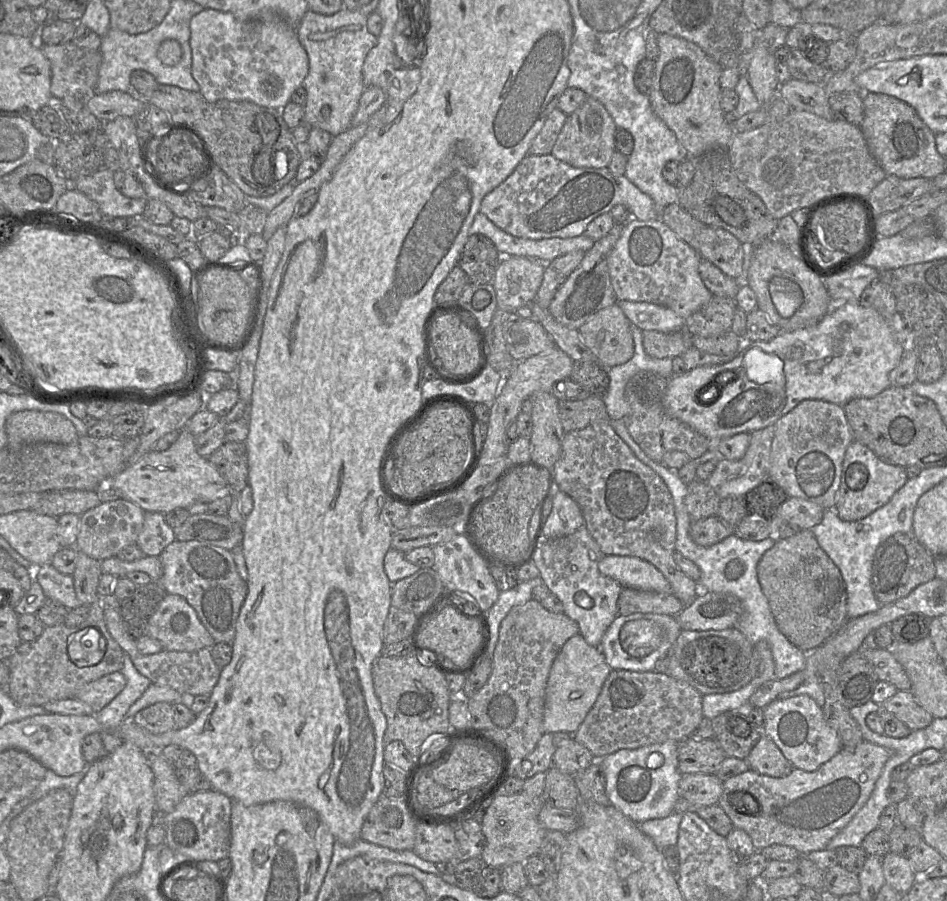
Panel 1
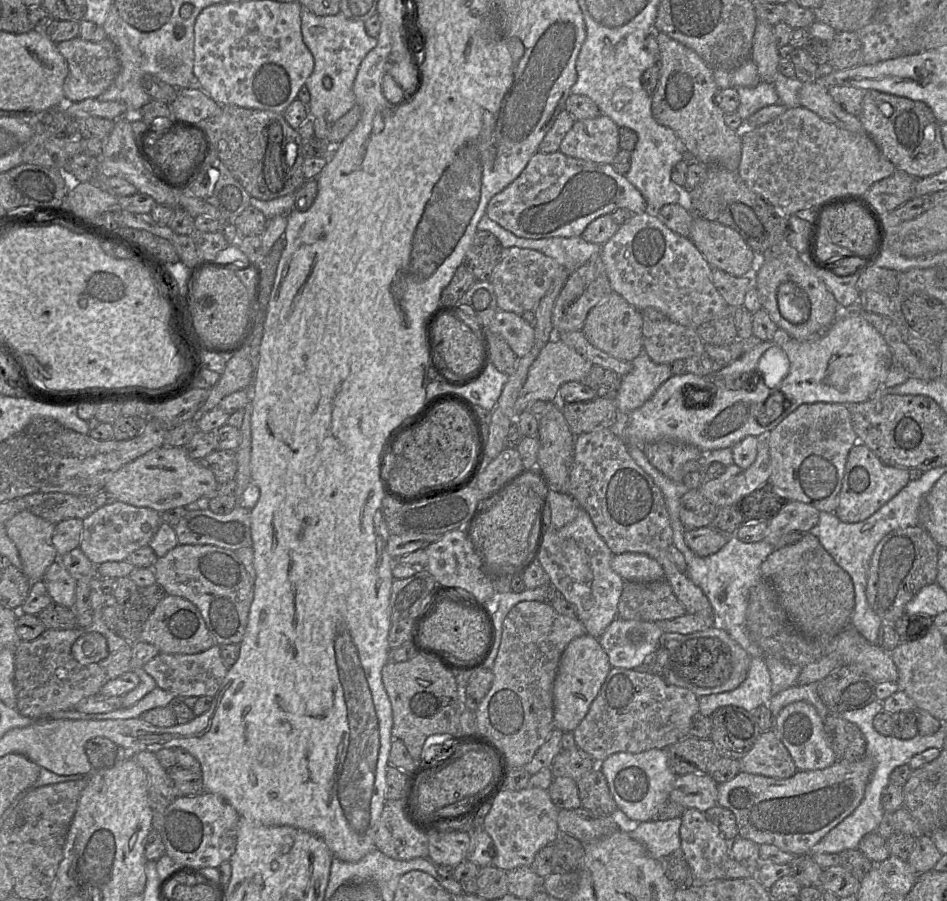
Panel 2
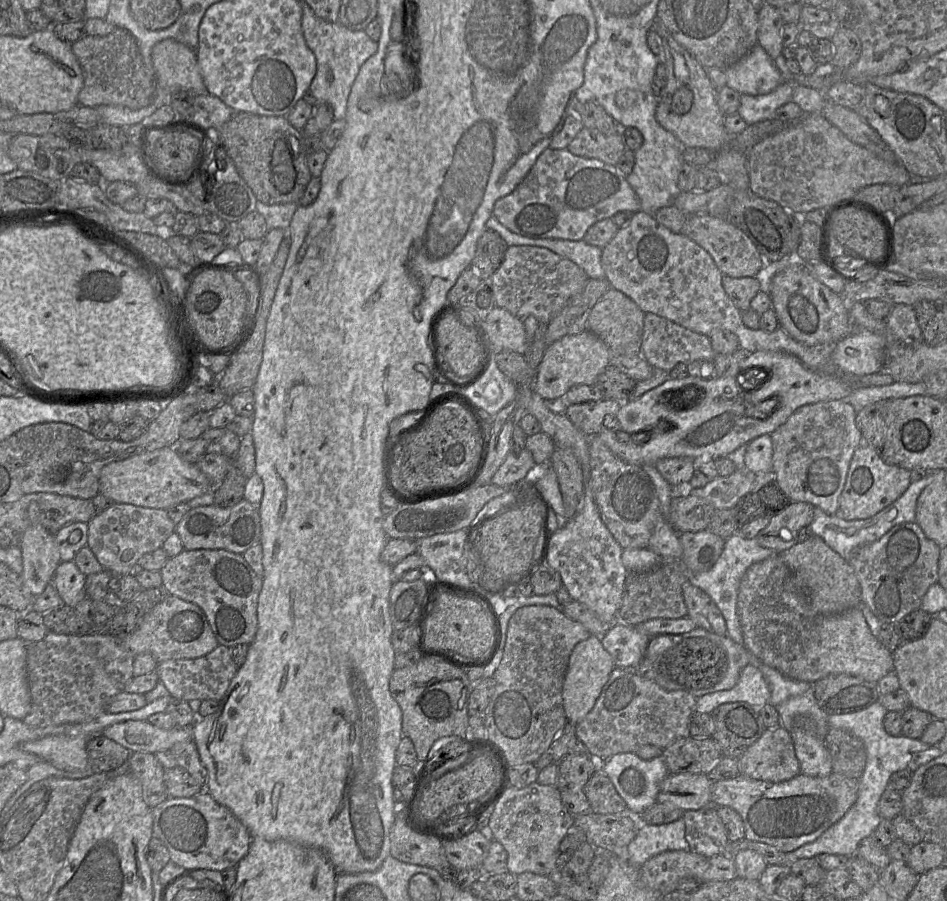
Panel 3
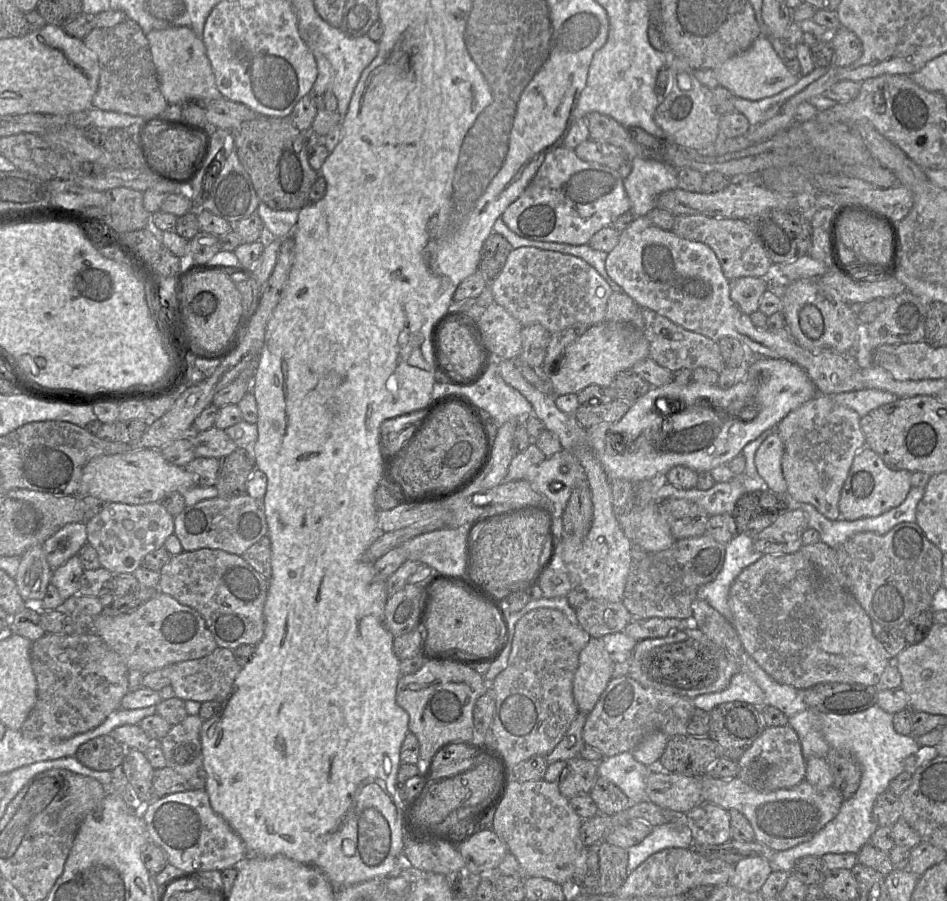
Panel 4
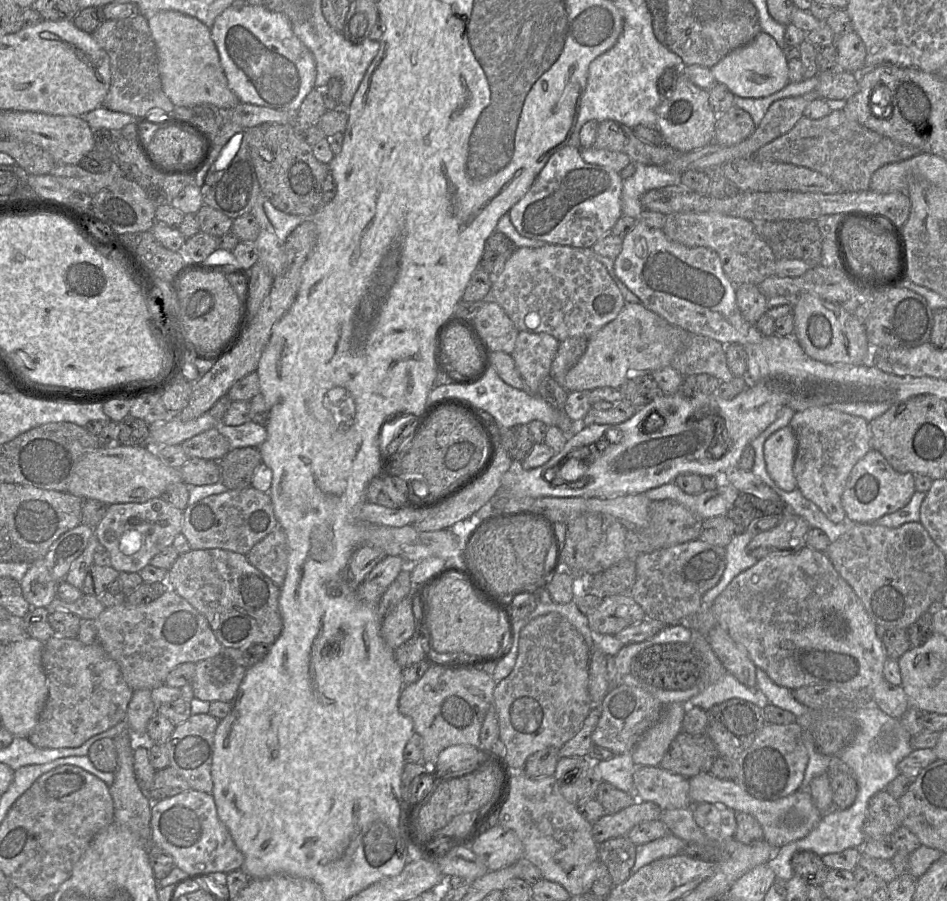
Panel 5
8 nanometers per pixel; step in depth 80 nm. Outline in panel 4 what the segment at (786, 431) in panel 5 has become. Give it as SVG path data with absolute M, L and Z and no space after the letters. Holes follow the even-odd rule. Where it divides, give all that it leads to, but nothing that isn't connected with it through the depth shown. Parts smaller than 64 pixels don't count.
M777 433L770 434L755 454L755 466L765 482L765 487L776 494L787 493L787 483L782 473L783 443Z

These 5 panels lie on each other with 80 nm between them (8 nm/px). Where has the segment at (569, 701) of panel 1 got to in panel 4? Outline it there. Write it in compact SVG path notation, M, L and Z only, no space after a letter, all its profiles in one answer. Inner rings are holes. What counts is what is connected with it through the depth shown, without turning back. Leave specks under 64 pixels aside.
M591 638L579 655L573 679L573 697L579 712L592 711L613 678L615 662L601 638Z

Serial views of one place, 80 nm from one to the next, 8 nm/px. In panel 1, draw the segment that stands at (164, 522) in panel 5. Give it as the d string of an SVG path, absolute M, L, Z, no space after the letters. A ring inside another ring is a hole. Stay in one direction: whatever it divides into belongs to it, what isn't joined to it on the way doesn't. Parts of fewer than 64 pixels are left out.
M124 499L100 503L87 510L79 516L76 550L98 561L116 557L123 548L136 543L143 527L144 513L142 508Z

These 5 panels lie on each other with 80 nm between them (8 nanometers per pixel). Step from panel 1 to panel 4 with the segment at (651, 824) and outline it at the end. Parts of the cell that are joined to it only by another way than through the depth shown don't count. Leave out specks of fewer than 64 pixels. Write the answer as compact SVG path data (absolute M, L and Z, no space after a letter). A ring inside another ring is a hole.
M686 817L677 818L667 823L654 826L648 836L646 836L639 844L631 846L628 851L628 873L634 871L640 864L642 864L651 855L667 848L684 848L690 849L693 846L693 838L691 831L686 825Z

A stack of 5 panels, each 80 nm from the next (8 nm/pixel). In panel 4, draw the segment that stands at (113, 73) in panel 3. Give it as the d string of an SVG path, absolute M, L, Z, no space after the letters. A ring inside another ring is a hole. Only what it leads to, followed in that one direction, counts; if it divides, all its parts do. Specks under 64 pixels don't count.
M126 19L114 27L95 27L83 38L83 42L96 54L100 69L98 89L92 100L93 108L139 117L162 113L167 108L147 35L138 23Z

